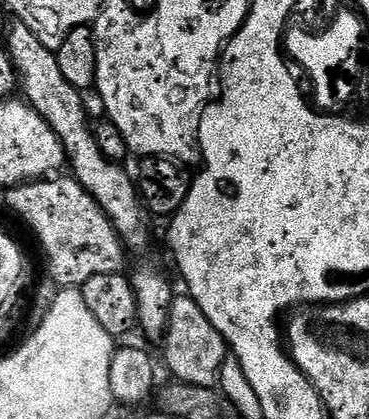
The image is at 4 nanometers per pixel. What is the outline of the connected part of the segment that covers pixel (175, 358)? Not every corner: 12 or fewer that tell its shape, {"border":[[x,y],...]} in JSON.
{"border":[[189,295],[161,342],[176,382],[215,389],[226,341]]}

